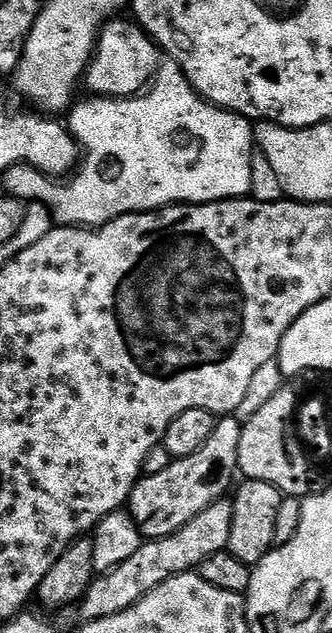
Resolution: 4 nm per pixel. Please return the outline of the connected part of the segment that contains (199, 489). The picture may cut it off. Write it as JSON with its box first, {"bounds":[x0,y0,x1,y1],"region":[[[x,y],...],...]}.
{"bounds":[127,417,242,540],"region":[[[236,417],[218,418],[216,429],[211,433],[211,437],[207,437],[207,445],[203,445],[199,453],[191,453],[191,457],[173,459],[169,467],[163,469],[163,473],[145,475],[138,479],[133,492],[129,494],[127,510],[139,525],[146,540],[162,539],[183,529],[183,525],[203,513],[203,509],[224,500],[230,494],[234,486],[233,478],[238,478],[239,475],[237,462],[242,426]]]}

